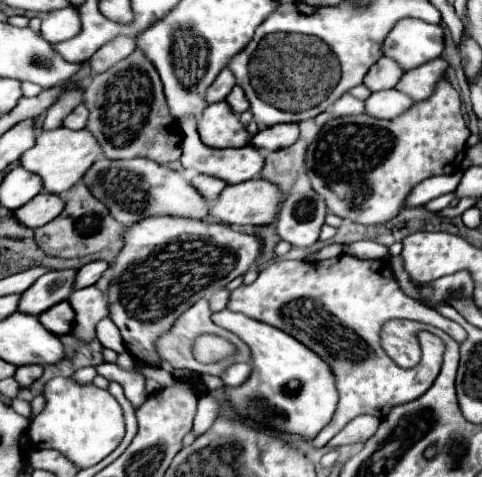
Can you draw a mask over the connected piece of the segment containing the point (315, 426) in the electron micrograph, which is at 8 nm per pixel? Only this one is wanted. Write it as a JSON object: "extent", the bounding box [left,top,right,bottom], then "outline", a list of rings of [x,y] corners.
{"extent":[213,309,339,439],"outline":[[[223,309],[219,313],[213,313],[213,323],[233,331],[251,347],[251,377],[241,387],[223,387],[235,411],[261,427],[285,433],[299,433],[313,439],[333,417],[339,401],[333,373],[329,373],[329,365],[325,365],[325,361],[321,361],[317,353],[297,343],[295,337],[289,337],[289,333],[247,315]]]}

